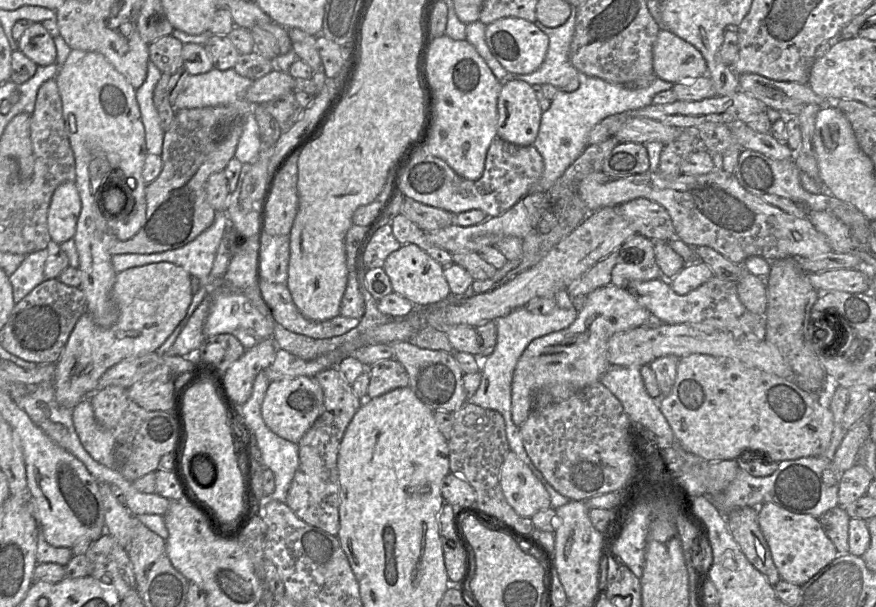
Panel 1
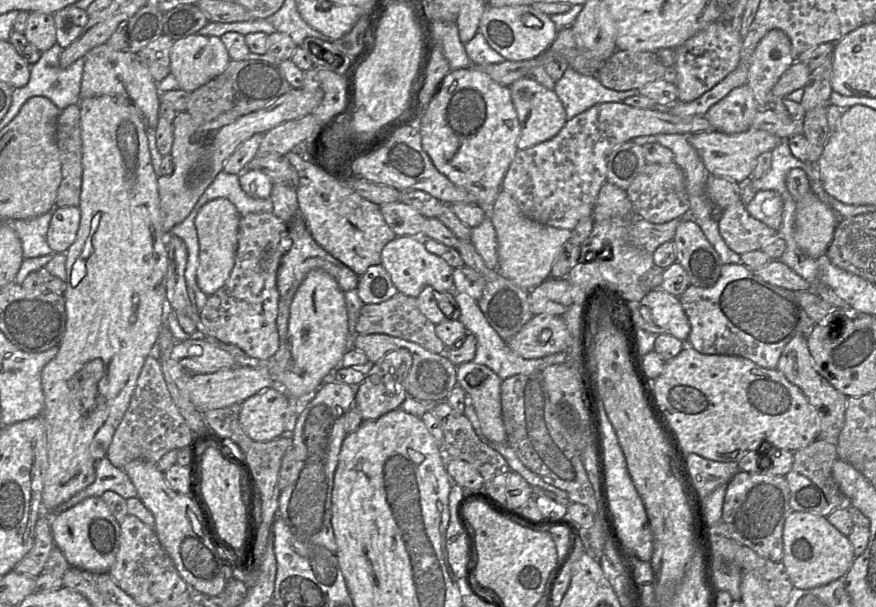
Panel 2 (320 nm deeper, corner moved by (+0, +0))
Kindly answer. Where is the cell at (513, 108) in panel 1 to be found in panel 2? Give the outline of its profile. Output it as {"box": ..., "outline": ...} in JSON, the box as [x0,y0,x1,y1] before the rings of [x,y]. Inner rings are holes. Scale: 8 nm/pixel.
{"box":[509,77,568,150],"outline":[[[529,77],[516,80],[509,86],[509,89],[520,124],[518,150],[524,150],[550,140],[568,121],[565,108],[554,90],[547,89]]]}

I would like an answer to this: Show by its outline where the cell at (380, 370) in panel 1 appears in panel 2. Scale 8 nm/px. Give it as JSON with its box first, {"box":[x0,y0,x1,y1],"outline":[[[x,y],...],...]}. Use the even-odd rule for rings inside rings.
{"box":[355,348,412,421],"outline":[[[399,348],[384,355],[378,362],[367,367],[367,374],[361,384],[355,387],[355,403],[363,421],[374,420],[400,408],[408,393],[405,379],[412,364],[412,356],[407,349]]]}

